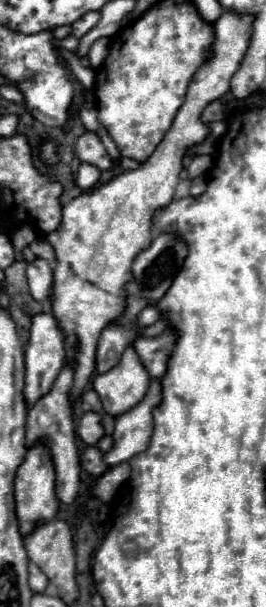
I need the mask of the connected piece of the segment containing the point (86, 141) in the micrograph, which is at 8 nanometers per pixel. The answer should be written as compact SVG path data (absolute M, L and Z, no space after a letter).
M85 132L83 136L79 136L75 154L77 154L77 158L81 158L81 162L89 162L89 164L97 166L99 170L109 170L113 166L105 146L101 144L101 140L95 132Z

